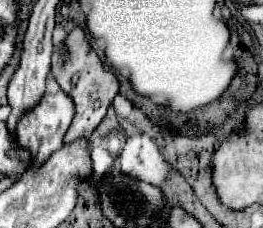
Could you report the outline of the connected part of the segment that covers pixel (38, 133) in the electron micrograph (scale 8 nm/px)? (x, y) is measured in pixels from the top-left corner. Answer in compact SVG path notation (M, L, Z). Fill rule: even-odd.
M58 90L54 94L46 92L42 96L42 100L38 102L38 106L22 116L22 120L18 122L18 128L16 128L16 144L30 152L32 168L40 168L44 164L44 160L50 158L52 152L56 152L58 148L64 146L64 136L70 128L72 118L74 118L74 104L72 104L70 96L62 90Z

